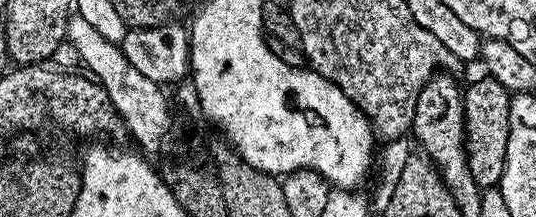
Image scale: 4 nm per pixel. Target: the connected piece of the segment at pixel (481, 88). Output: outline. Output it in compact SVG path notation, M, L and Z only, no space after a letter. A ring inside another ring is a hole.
M480 75L471 86L463 89L463 114L465 115L465 139L469 171L480 189L494 189L505 171L505 159L509 147L509 107L512 94L497 79Z

